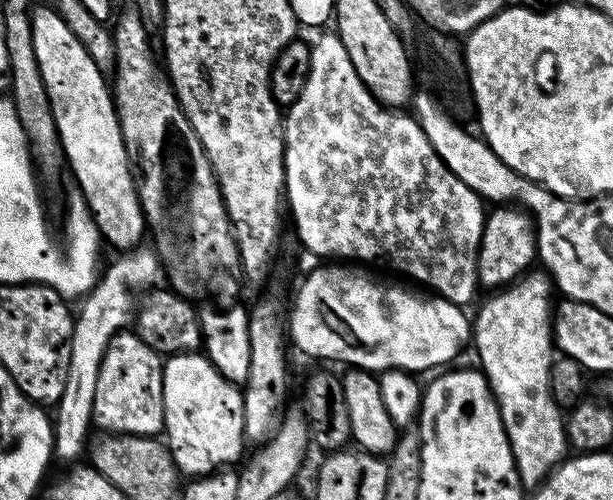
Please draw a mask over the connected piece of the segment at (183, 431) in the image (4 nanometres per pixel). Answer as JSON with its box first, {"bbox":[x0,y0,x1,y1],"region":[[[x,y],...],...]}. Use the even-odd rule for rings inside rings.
{"bbox":[162,352,243,476],"region":[[[202,352],[172,354],[162,367],[164,435],[174,464],[186,476],[205,476],[229,467],[242,454],[243,391],[229,382]]]}

